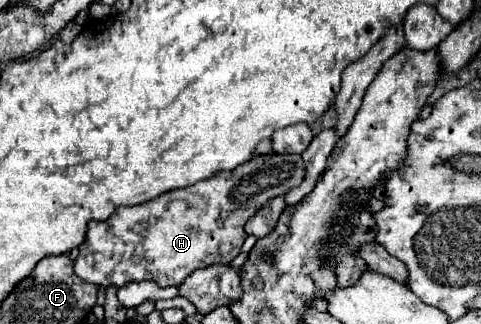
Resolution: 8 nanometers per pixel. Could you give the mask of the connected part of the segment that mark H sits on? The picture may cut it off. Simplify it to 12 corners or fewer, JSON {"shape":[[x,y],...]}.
{"shape":[[257,154],[87,224],[75,274],[179,286],[229,264],[299,154]]}

